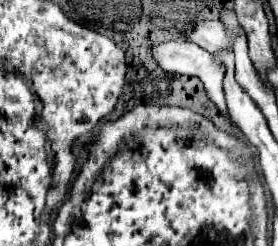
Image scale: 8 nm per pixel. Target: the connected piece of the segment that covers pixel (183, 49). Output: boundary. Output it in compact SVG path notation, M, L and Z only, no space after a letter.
M170 40L150 48L154 60L164 72L198 76L208 92L208 98L220 108L220 112L228 114L224 102L224 66L214 60L214 56L200 46L186 40Z

